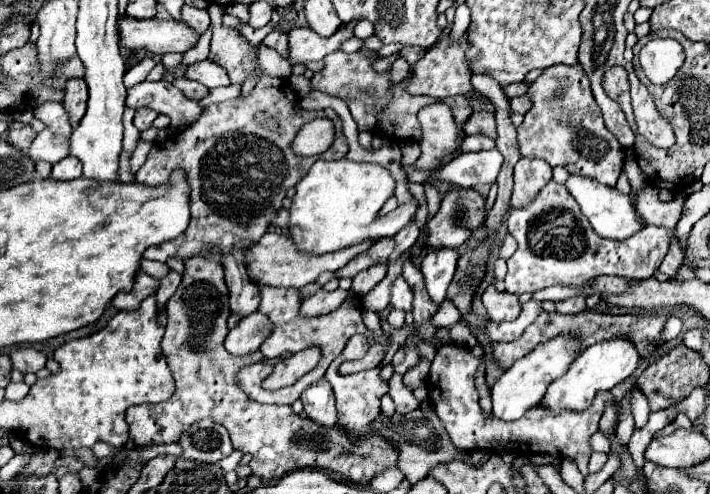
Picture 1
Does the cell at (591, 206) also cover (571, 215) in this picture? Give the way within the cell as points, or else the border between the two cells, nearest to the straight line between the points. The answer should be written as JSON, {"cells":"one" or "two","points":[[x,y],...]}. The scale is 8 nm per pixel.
{"cells":"two","points":[[564,185],[568,193],[578,202],[582,213],[588,218],[592,229],[600,237],[621,241],[622,239],[634,236],[643,226]]}

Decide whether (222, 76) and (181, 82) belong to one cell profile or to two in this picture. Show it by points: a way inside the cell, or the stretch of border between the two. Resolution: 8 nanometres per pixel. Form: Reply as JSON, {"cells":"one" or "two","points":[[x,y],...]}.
{"cells":"two","points":[[183,74],[188,79],[202,83],[202,85],[205,85],[209,90]]}

